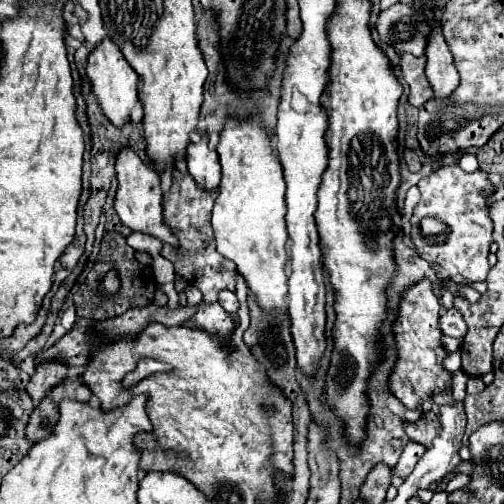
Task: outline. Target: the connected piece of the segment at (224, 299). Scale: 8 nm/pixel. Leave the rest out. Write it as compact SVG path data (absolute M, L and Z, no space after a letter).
M221 290L221 292L219 292L219 304L221 304L229 314L237 314L237 310L239 310L237 296L235 296L235 292L231 292L231 290Z

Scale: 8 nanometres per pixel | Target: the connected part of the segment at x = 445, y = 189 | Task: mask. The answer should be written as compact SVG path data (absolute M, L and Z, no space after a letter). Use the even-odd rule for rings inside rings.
M443 166L431 176L421 180L421 202L417 204L411 224L411 240L421 258L427 262L441 264L441 280L449 280L455 274L461 274L469 282L483 282L489 272L489 246L493 242L493 220L489 218L489 196L483 194L483 188L491 186L489 174L485 170L475 170L471 174L463 172L459 166ZM425 216L433 216L445 224L445 232L423 236L419 222Z

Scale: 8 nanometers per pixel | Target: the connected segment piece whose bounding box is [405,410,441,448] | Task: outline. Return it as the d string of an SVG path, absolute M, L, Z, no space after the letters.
M431 410L425 412L417 422L411 422L405 426L407 436L413 442L421 442L425 448L429 448L433 444L433 438L441 432L441 422L439 416L435 416Z

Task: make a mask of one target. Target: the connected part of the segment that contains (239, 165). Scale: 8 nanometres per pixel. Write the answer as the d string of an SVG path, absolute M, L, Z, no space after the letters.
M227 120L225 130L221 132L219 144L217 144L217 154L221 162L221 184L219 184L219 194L215 198L213 206L213 230L215 230L215 242L217 242L217 252L225 256L227 260L235 262L237 272L245 278L251 294L255 296L255 302L263 312L287 312L287 226L285 226L285 180L283 180L283 170L281 162L275 156L271 148L269 136L259 128L255 120L247 122L237 122L237 120Z

